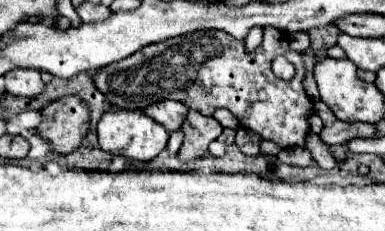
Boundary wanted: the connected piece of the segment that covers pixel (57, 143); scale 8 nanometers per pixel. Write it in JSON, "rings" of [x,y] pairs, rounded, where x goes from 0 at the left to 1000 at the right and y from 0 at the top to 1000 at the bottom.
{"rings":[[[177,416],[130,442],[109,476],[109,537],[99,571],[140,623],[140,649],[177,667],[197,649],[229,571],[234,468],[203,424]]]}

